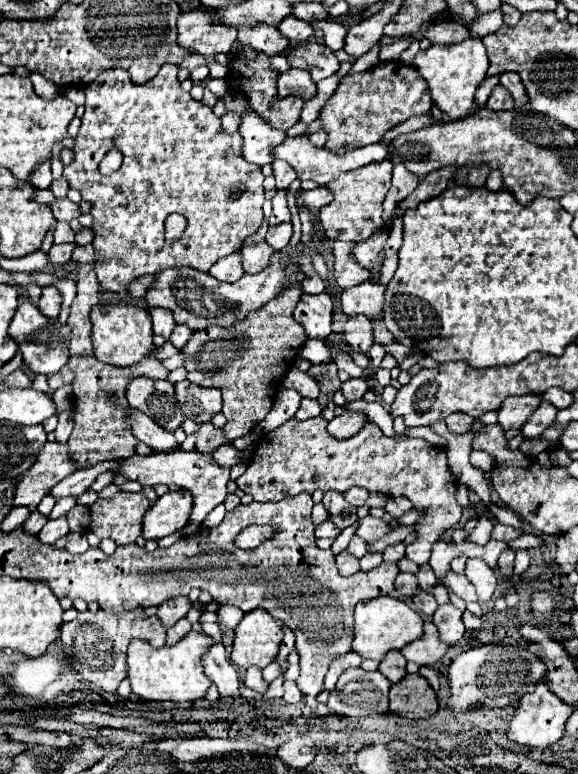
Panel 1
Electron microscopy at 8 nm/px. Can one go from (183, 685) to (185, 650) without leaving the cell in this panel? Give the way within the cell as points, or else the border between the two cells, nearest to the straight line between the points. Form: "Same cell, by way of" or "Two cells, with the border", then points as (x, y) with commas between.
Same cell, by way of (185, 672)

